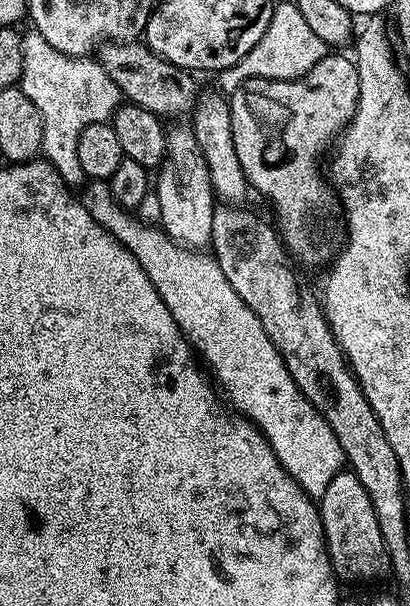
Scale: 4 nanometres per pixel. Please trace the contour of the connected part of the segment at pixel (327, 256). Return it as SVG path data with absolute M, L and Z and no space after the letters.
M344 53L324 55L322 61L318 61L318 65L314 65L314 69L310 69L310 73L301 79L247 79L230 95L234 149L238 152L238 161L242 161L249 188L272 202L276 210L275 222L282 232L285 247L308 267L323 268L331 264L344 245L346 220L342 214L340 196L322 171L320 176L319 167L320 158L323 155L325 158L334 140L354 117L359 96L358 69Z

